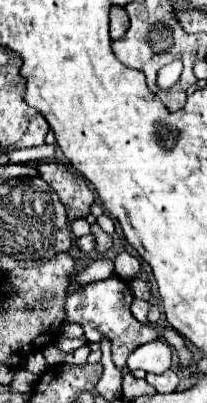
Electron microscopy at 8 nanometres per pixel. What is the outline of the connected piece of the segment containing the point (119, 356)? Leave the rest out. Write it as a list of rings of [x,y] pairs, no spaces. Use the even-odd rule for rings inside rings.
[[[110,277],[104,281],[90,283],[90,285],[82,287],[80,291],[70,293],[66,299],[66,307],[64,307],[66,315],[68,315],[66,321],[80,323],[84,327],[84,335],[90,343],[98,343],[102,339],[108,339],[112,343],[112,361],[118,369],[126,367],[126,359],[134,349],[138,349],[140,345],[144,345],[148,341],[158,339],[158,333],[154,331],[154,327],[150,323],[146,323],[146,325],[138,323],[134,319],[134,315],[130,313],[132,299],[134,297],[132,297],[130,287],[124,281]]]

